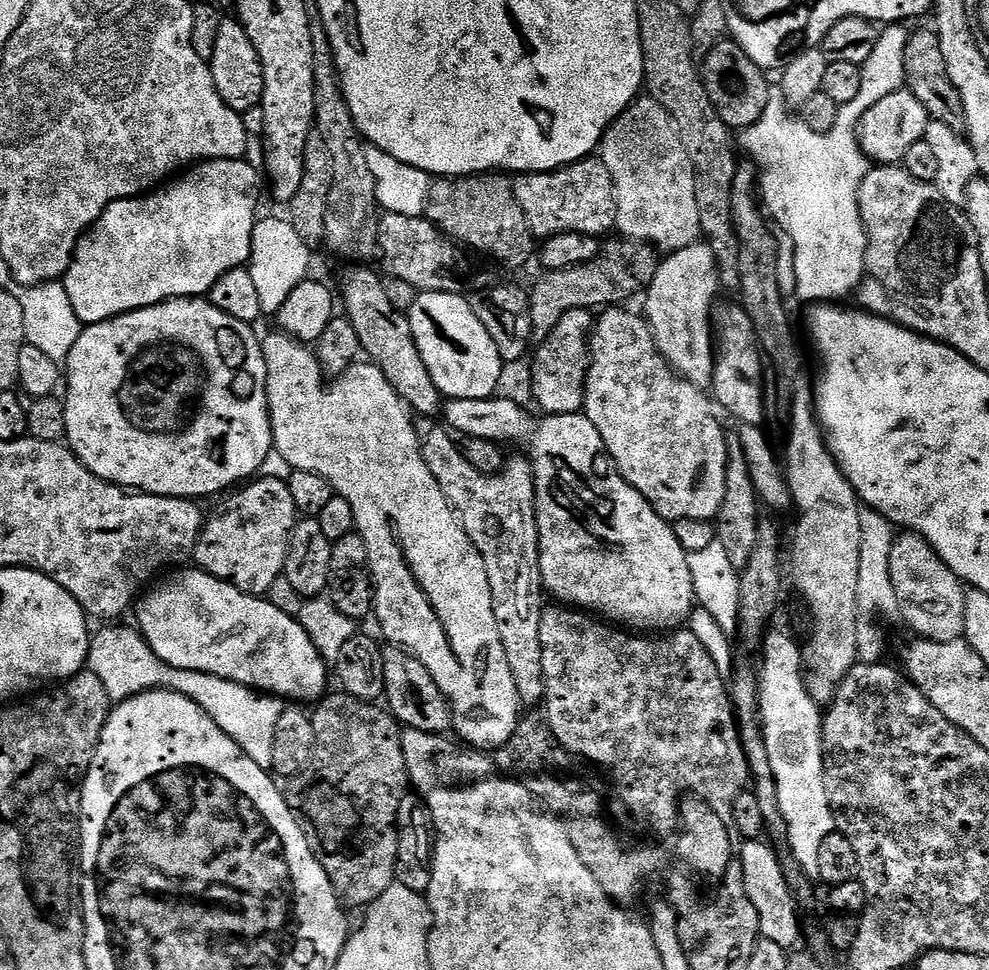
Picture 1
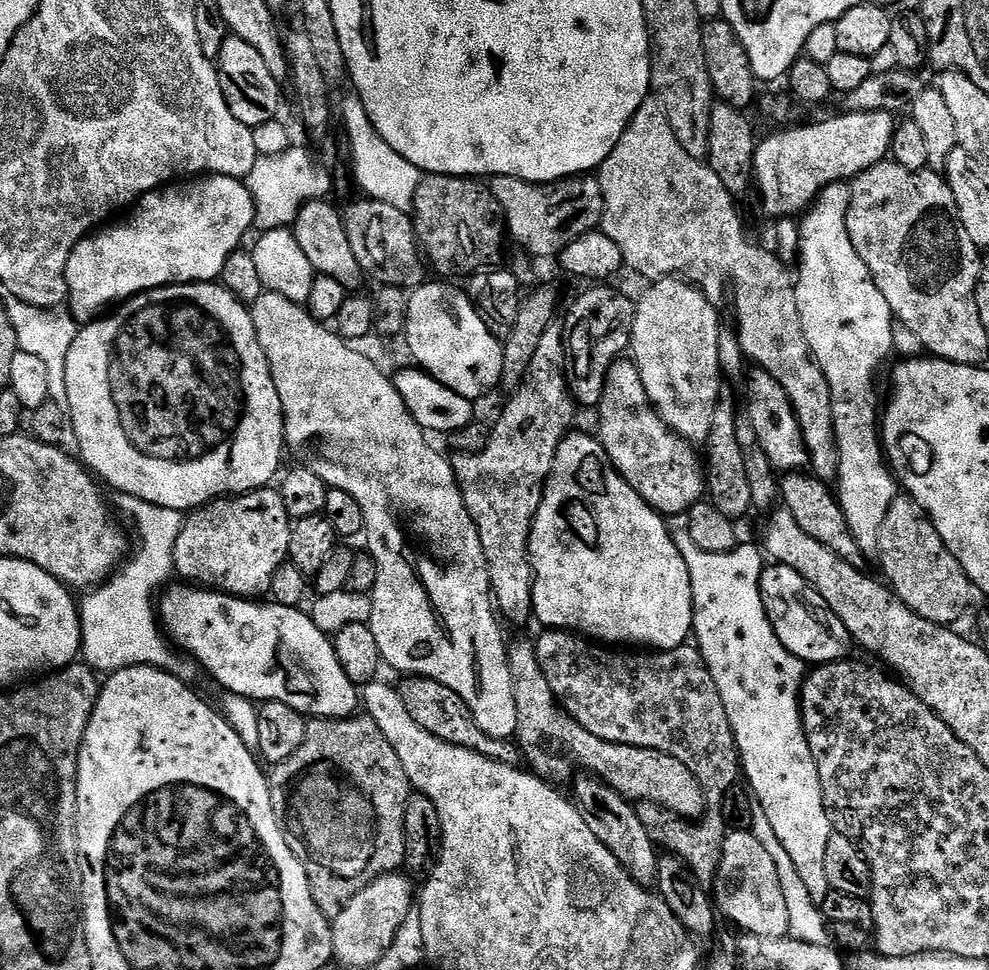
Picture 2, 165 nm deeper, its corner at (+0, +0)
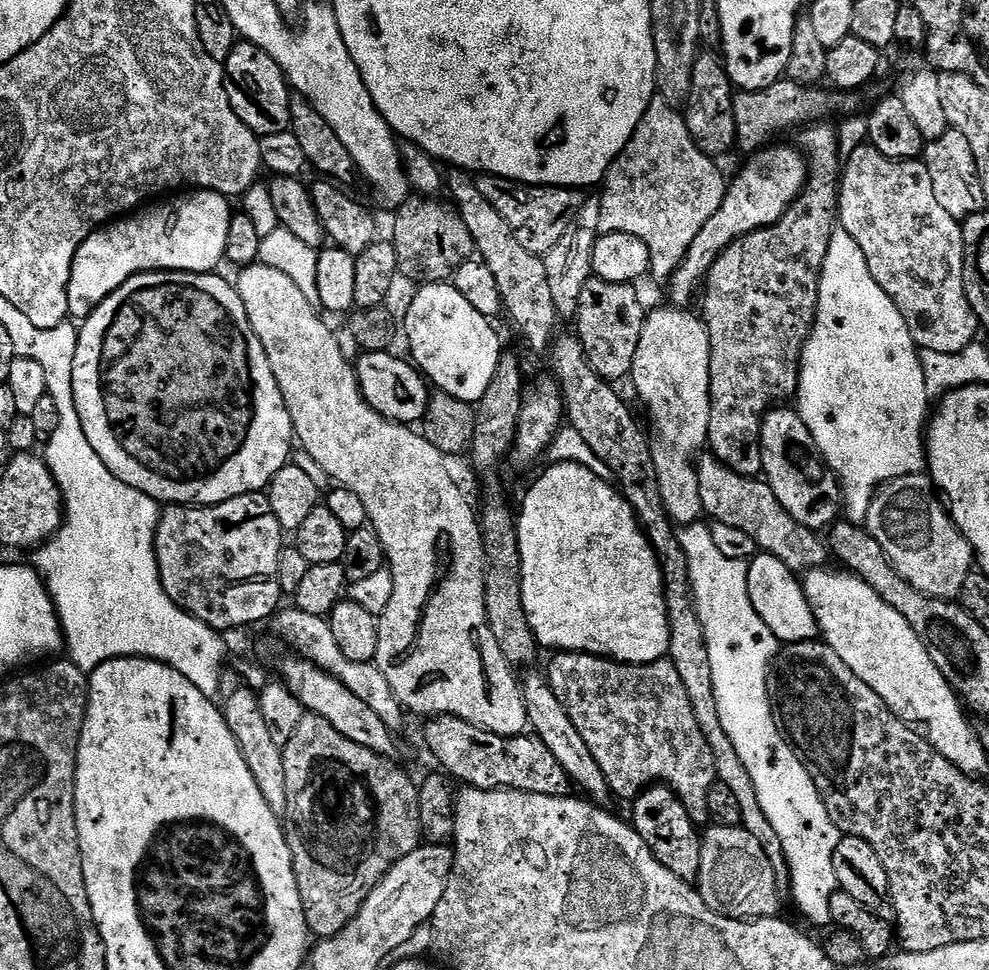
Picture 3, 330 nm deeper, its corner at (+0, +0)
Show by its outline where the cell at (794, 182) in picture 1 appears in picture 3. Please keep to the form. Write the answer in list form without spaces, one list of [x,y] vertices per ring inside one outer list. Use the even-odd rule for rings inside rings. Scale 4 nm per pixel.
[[[837,227],[826,250],[816,321],[812,335],[800,352],[800,385],[796,388],[794,404],[822,458],[840,483],[842,512],[847,523],[867,525],[872,499],[882,486],[903,476],[919,476],[925,471],[930,398],[926,394],[926,378],[922,378],[920,349],[890,294],[874,282],[862,246],[858,246],[842,227]]]

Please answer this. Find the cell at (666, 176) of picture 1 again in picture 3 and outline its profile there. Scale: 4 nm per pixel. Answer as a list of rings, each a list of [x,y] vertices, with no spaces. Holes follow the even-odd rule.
[[[659,98],[653,99],[651,106],[642,114],[642,122],[638,122],[635,134],[630,142],[620,151],[618,158],[608,168],[608,174],[602,181],[604,193],[598,196],[600,201],[600,217],[598,230],[601,236],[606,234],[634,234],[634,238],[642,238],[646,242],[646,250],[650,250],[651,279],[667,282],[672,279],[674,270],[686,258],[686,250],[690,250],[690,242],[694,242],[694,234],[706,226],[718,206],[724,201],[726,176],[720,173],[715,159],[707,156],[694,142],[688,132],[681,109],[670,105]]]

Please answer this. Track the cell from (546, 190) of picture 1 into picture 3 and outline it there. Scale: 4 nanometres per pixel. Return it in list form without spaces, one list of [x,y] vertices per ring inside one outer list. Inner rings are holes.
[[[480,174],[475,177],[478,190],[482,190],[482,198],[506,218],[506,226],[514,230],[514,238],[526,250],[543,258],[548,253],[550,246],[558,243],[558,238],[566,234],[570,222],[582,210],[586,199],[583,191],[574,188],[554,188],[543,184],[519,184],[517,180],[507,180],[501,176]]]

